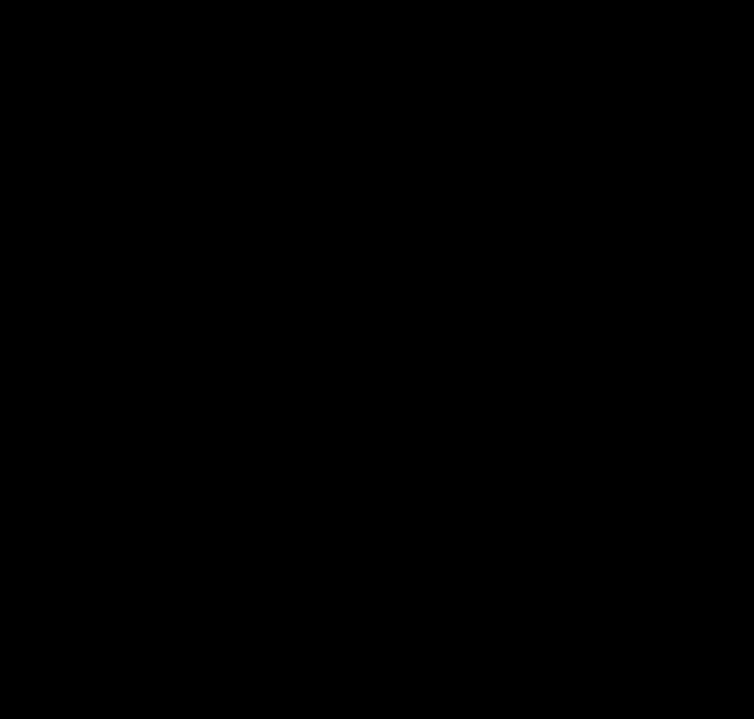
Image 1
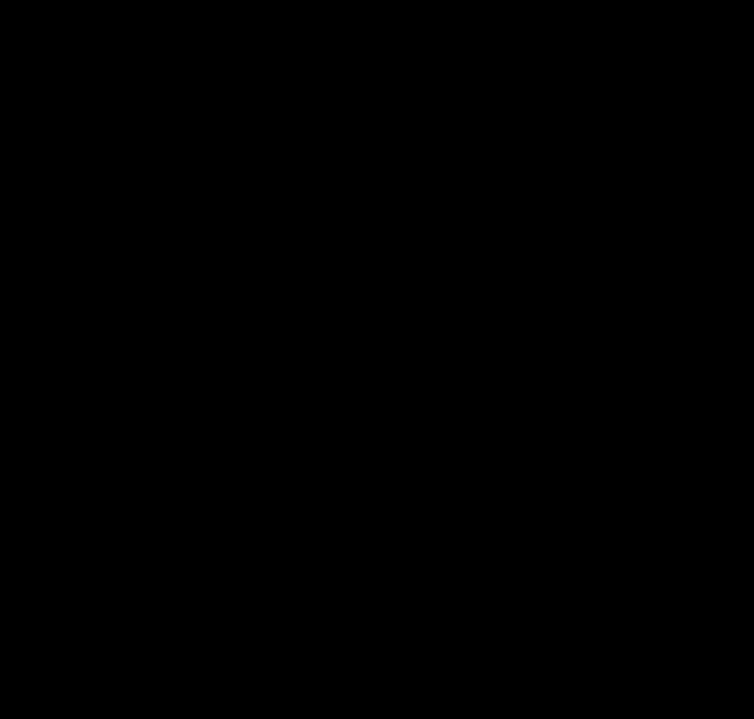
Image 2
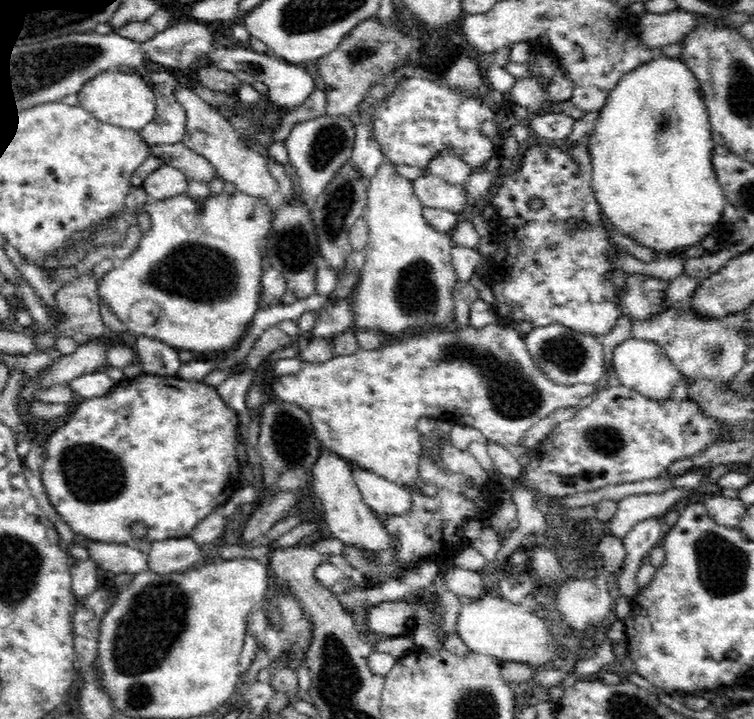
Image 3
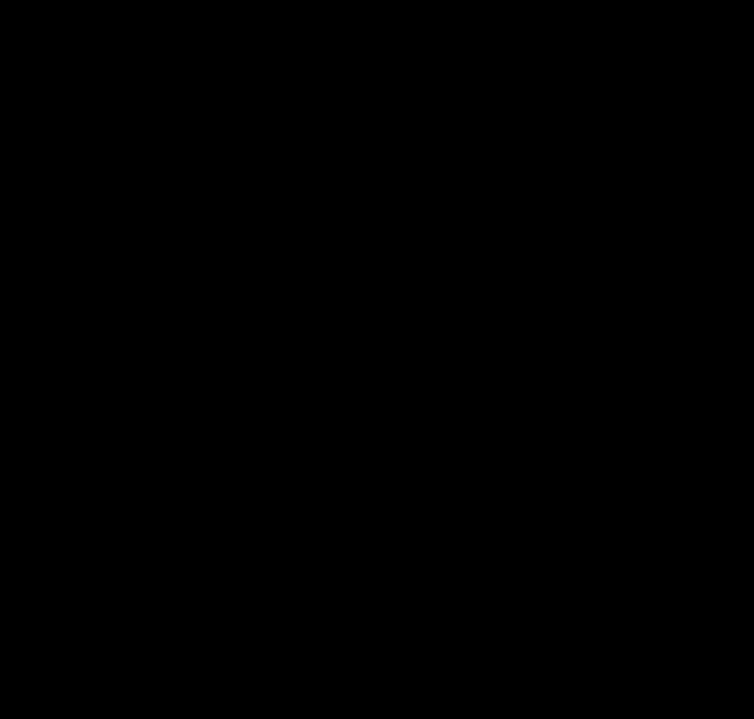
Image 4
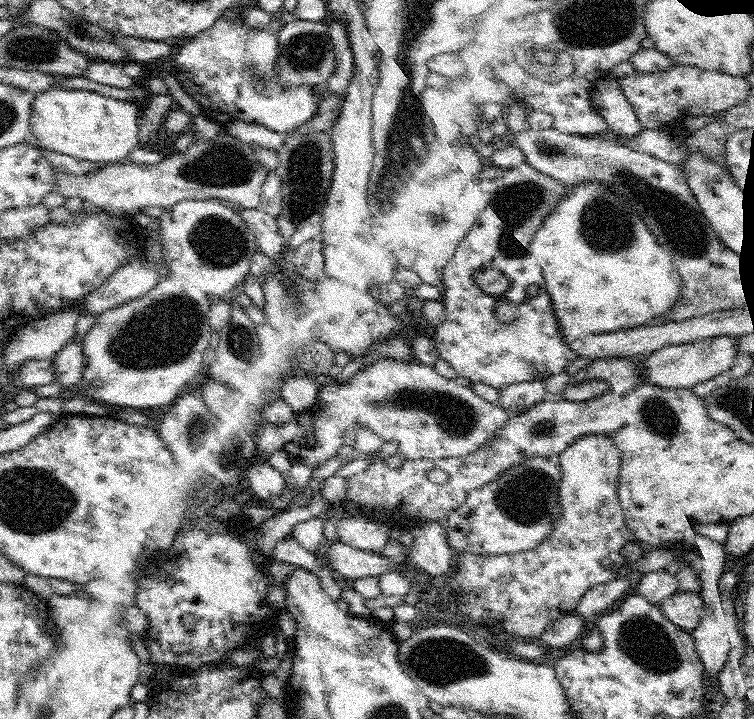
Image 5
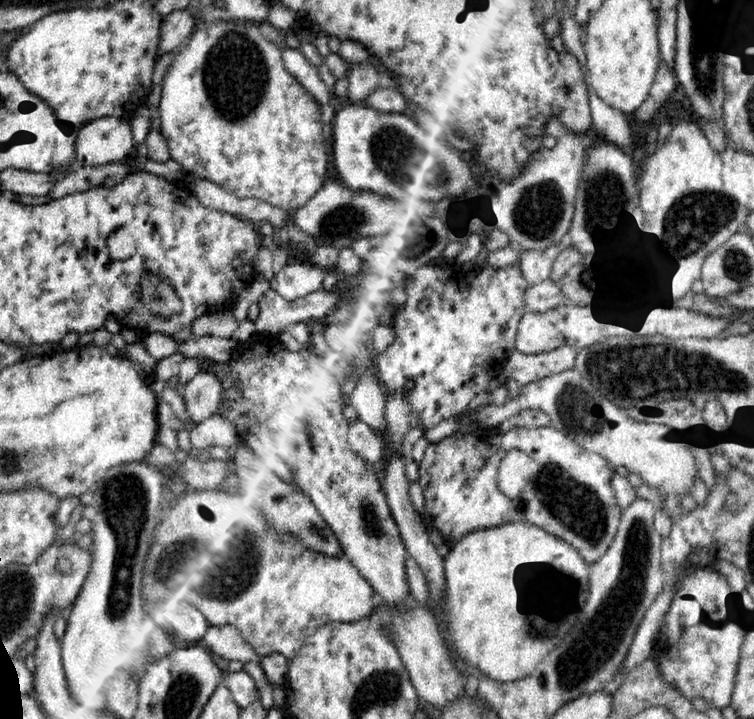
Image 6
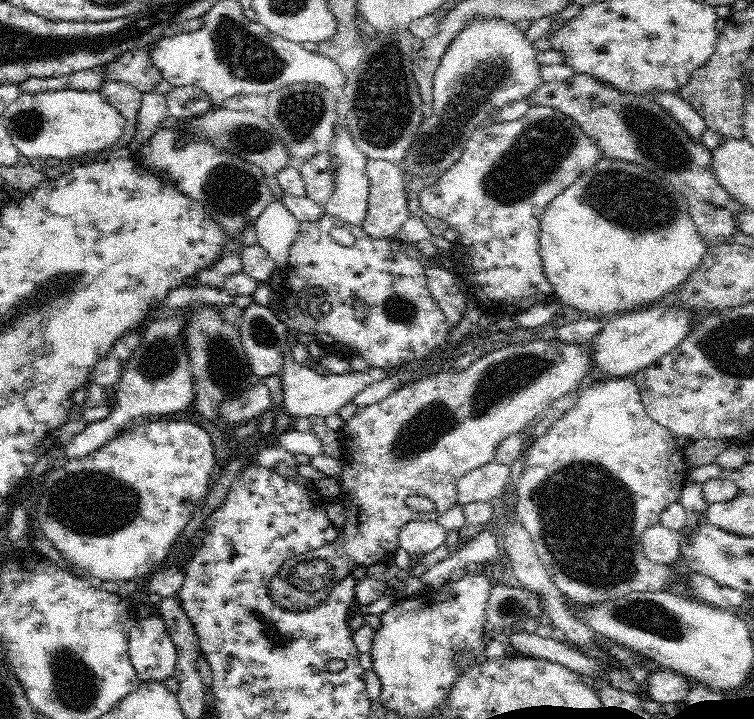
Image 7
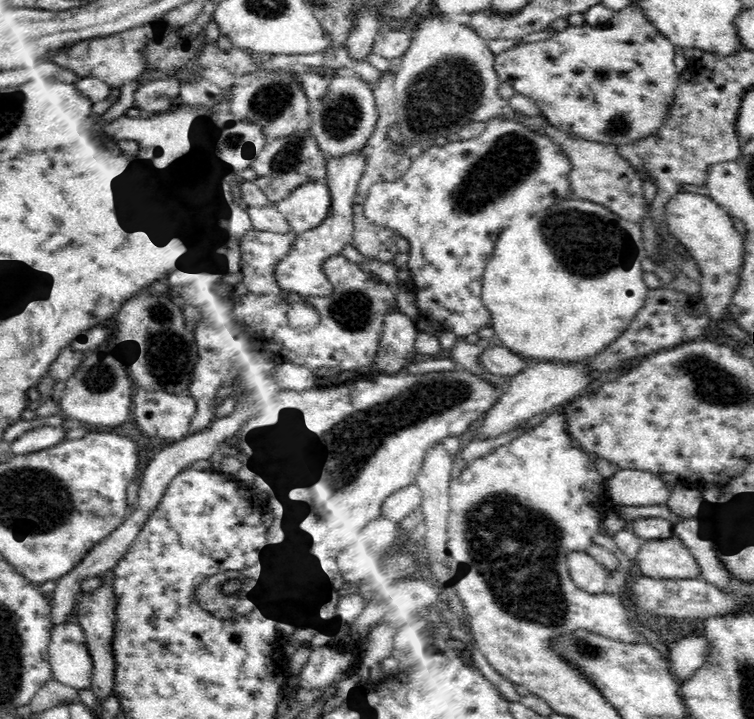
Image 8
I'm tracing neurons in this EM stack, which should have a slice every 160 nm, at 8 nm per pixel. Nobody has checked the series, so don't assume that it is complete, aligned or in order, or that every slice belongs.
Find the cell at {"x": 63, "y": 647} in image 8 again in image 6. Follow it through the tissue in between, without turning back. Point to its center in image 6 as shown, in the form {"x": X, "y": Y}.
{"x": 103, "y": 141}

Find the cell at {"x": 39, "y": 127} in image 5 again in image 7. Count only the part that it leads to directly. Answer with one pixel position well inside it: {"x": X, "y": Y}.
{"x": 58, "y": 124}

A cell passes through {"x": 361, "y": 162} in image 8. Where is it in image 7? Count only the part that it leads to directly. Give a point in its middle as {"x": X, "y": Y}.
{"x": 389, "y": 207}

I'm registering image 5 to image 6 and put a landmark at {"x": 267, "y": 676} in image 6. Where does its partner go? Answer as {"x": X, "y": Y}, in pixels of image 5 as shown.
{"x": 651, "y": 561}

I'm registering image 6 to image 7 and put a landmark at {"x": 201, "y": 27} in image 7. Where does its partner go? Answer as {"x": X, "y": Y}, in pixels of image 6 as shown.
{"x": 717, "y": 185}

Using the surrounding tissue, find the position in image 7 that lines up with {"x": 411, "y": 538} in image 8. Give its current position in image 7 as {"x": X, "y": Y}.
{"x": 485, "y": 520}

